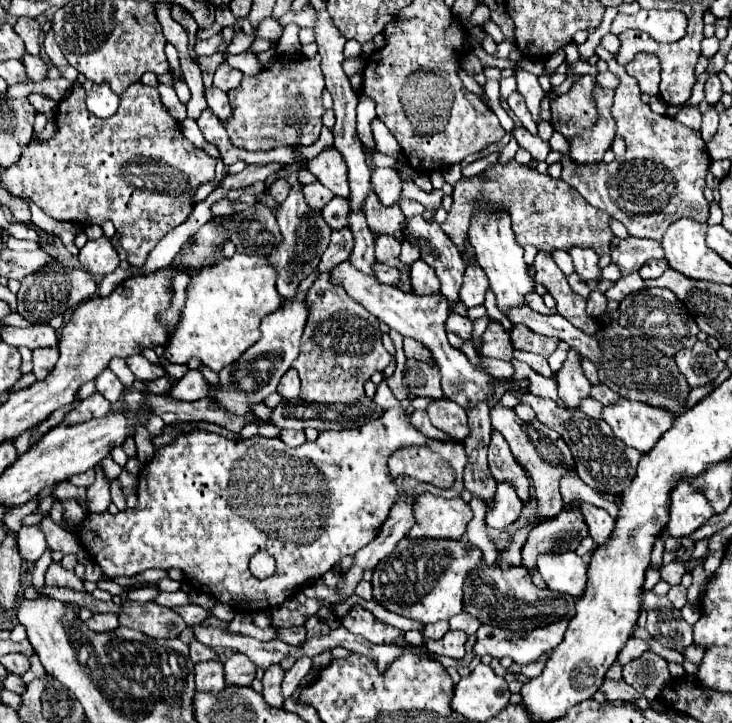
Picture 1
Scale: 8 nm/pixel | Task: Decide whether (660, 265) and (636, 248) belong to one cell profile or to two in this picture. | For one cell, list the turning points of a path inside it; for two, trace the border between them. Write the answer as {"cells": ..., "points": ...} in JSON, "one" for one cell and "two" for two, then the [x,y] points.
{"cells":"two","points":[[639,271],[640,268],[642,268],[642,266],[644,266],[644,264],[648,260],[665,259]]}

